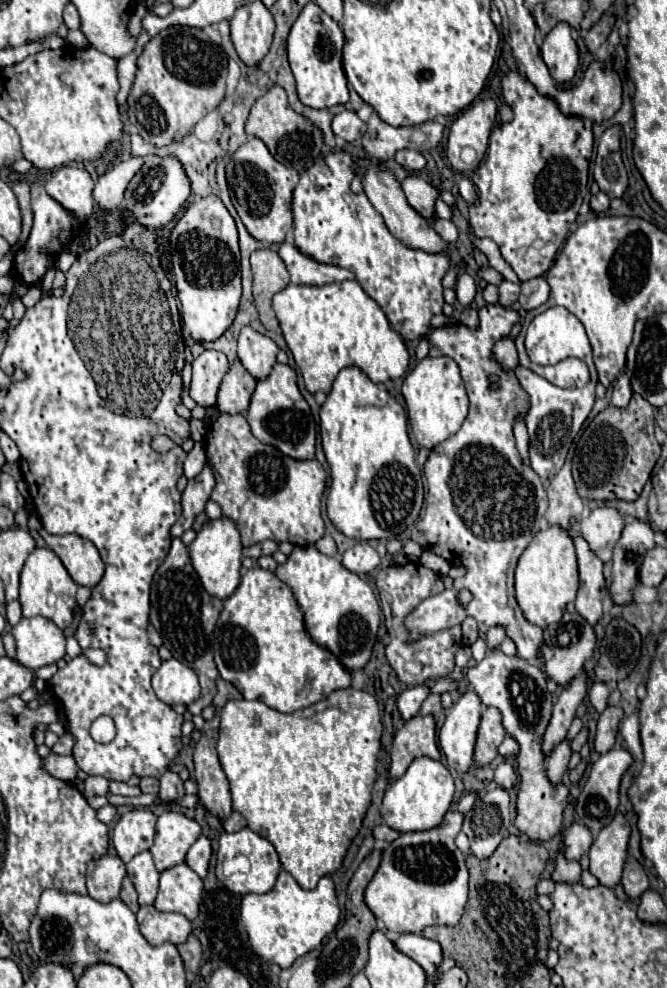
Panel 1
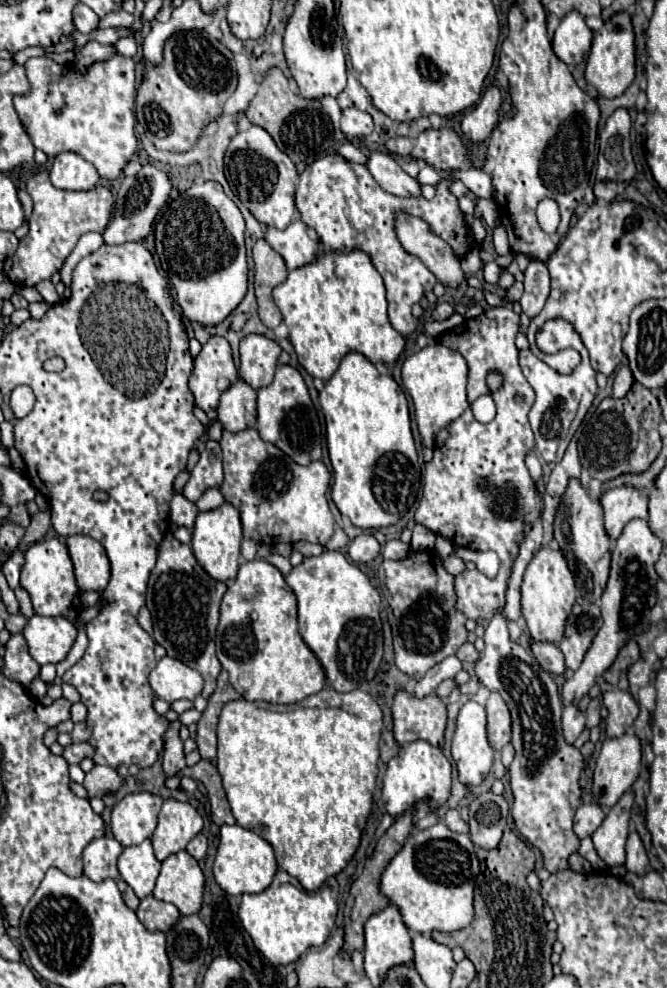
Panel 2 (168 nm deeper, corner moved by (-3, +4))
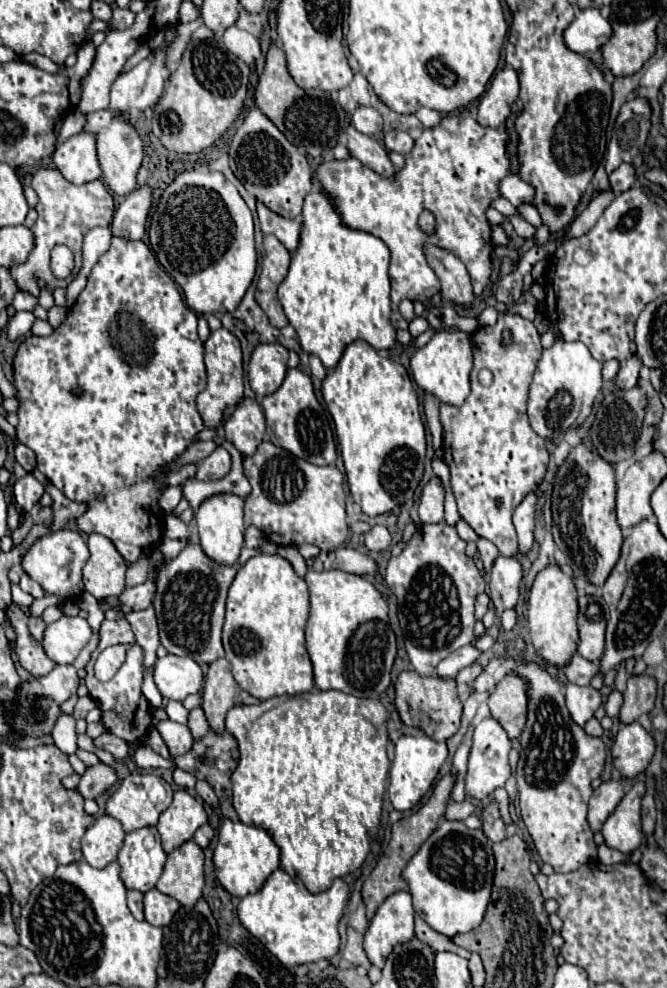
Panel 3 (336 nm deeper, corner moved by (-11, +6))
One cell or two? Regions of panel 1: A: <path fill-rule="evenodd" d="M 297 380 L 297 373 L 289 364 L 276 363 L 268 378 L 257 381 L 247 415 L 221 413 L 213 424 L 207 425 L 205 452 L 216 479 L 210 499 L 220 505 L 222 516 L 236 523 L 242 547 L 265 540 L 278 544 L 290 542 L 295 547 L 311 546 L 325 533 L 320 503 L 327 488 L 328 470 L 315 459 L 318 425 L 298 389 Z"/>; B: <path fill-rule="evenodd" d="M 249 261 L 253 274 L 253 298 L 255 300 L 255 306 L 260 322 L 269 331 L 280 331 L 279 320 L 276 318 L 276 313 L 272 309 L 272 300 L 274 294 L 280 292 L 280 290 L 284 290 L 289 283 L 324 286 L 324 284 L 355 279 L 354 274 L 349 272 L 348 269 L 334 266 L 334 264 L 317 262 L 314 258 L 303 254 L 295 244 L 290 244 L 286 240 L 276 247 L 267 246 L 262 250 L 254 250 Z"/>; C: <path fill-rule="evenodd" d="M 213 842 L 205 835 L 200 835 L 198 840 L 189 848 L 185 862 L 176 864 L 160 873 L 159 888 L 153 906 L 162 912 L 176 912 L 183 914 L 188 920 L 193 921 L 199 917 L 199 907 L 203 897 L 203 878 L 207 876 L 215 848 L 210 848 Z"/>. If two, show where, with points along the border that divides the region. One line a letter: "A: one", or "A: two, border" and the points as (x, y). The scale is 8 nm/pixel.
A: two, border (247, 415), (246, 419), (250, 431), (260, 441), (276, 447), (294, 459), (314, 459)
B: two, border (276, 247), (277, 254), (288, 272), (290, 282)
C: two, border (185, 860), (185, 863), (202, 879)

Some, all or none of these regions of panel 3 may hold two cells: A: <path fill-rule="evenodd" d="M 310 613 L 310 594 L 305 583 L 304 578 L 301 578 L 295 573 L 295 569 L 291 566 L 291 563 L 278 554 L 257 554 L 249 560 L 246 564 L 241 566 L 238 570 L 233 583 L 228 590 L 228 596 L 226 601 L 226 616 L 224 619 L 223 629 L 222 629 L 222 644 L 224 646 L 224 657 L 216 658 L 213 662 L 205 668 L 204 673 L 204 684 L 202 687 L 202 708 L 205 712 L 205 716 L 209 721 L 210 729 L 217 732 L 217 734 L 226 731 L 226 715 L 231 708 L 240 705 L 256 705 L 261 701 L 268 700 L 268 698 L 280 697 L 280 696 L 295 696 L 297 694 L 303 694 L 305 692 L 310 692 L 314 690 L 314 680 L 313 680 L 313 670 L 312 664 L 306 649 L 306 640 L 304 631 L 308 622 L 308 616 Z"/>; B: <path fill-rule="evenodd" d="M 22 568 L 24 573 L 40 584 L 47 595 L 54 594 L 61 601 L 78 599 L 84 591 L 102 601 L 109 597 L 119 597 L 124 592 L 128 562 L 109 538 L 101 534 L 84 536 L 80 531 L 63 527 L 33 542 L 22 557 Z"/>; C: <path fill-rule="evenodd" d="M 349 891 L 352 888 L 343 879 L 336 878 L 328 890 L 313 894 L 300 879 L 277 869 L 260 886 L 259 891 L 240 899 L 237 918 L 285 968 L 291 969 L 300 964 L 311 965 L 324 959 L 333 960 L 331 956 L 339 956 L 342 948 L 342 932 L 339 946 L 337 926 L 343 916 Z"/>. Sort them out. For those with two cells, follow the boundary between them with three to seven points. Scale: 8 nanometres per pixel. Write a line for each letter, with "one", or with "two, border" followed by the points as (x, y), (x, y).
A: two, border (224, 656), (230, 663), (232, 677), (243, 689), (261, 700)
B: two, border (87, 536), (85, 540), (89, 557), (81, 570), (84, 590)
C: one

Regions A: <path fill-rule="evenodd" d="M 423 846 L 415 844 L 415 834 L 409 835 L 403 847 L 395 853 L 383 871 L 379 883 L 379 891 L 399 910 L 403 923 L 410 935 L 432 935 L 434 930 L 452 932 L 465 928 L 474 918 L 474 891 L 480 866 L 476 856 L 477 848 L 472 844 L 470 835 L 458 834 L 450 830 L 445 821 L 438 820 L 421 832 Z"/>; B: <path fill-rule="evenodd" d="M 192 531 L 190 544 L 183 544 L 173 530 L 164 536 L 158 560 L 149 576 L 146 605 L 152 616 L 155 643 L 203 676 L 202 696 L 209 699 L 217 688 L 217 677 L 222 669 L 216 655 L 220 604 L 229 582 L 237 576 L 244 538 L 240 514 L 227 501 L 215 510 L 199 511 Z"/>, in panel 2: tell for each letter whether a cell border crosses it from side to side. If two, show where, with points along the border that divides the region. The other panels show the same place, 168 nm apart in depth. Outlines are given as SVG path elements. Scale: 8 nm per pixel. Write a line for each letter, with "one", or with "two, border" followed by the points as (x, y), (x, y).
A: one
B: two, border (190, 544), (196, 561), (214, 579), (227, 584)

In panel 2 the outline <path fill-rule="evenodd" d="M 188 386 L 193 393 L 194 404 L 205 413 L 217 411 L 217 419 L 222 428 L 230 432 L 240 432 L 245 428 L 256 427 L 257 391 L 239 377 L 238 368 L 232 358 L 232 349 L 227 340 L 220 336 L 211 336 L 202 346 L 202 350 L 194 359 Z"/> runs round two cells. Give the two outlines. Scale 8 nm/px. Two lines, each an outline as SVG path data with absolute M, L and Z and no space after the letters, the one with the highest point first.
M211 336L202 346L200 354L195 357L188 382L194 404L205 413L216 410L222 392L239 378L230 344L220 336Z
M239 378L222 392L216 411L223 429L240 432L245 428L256 427L257 391L243 378Z

